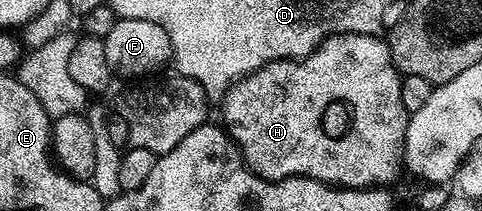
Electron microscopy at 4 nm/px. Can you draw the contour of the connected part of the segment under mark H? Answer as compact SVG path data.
M338 33L326 37L307 57L298 61L271 61L253 71L247 77L240 77L222 98L223 121L227 134L239 146L244 162L258 177L266 181L283 181L286 177L311 177L315 181L324 181L326 185L334 185L344 189L370 189L372 187L390 186L390 181L404 168L403 144L407 138L409 115L405 111L405 103L401 103L401 74L395 68L391 52L382 36L369 33Z

